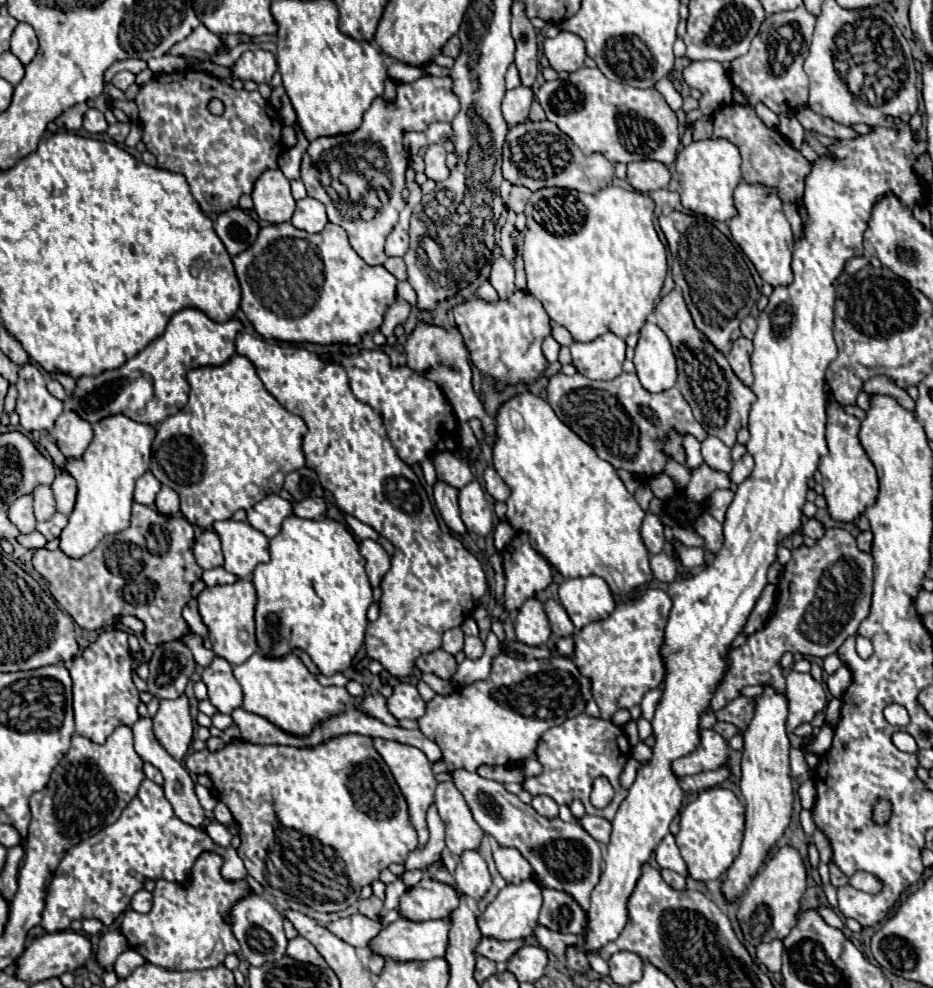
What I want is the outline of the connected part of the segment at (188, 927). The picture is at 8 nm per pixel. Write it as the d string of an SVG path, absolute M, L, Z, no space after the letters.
M204 853L196 863L194 863L194 877L190 885L180 885L180 883L170 883L164 879L156 881L154 889L154 901L150 913L142 914L136 911L126 911L124 921L122 921L122 931L134 951L144 955L148 963L154 963L164 969L172 971L186 971L186 969L210 969L220 965L228 955L238 955L240 953L240 943L236 937L232 937L232 925L228 925L228 909L244 897L244 893L254 893L252 887L240 879L240 881L224 881L220 875L222 867L222 855L218 853Z

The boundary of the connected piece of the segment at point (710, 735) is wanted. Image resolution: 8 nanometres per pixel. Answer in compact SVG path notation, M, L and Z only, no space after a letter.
M702 729L700 745L692 753L688 753L688 757L672 761L672 773L676 773L676 777L682 779L686 775L694 775L700 771L718 769L728 761L728 753L728 743L714 729Z

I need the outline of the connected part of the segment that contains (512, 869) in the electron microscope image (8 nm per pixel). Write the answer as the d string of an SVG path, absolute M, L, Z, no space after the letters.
M494 849L494 863L506 883L520 883L532 875L532 867L528 865L528 861L524 861L524 855L518 849Z

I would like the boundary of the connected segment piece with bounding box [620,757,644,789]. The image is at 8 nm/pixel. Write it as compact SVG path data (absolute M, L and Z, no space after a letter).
M630 757L630 759L626 761L626 765L624 765L624 769L622 769L622 775L620 775L622 789L630 789L630 785L632 785L634 779L636 779L636 773L638 773L640 765L644 765L644 763L638 761L638 759L634 759L634 757Z

